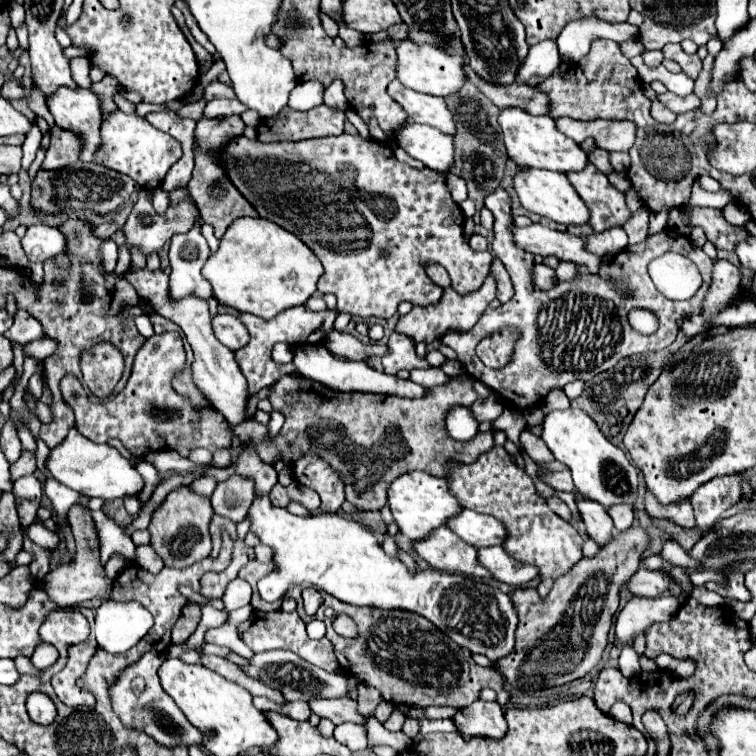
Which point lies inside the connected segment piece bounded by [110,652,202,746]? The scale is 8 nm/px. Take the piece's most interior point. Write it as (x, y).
(138, 699)

